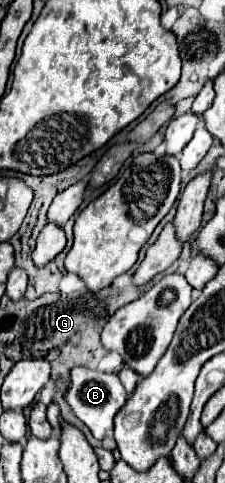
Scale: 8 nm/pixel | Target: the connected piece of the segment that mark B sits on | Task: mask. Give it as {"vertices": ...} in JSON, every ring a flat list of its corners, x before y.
{"vertices":[[76,366,70,370,70,386,64,392,66,402,74,410,74,414,92,430,92,434,102,440,114,428,114,416,126,404,126,390,118,378,118,374,104,374,92,368]]}

